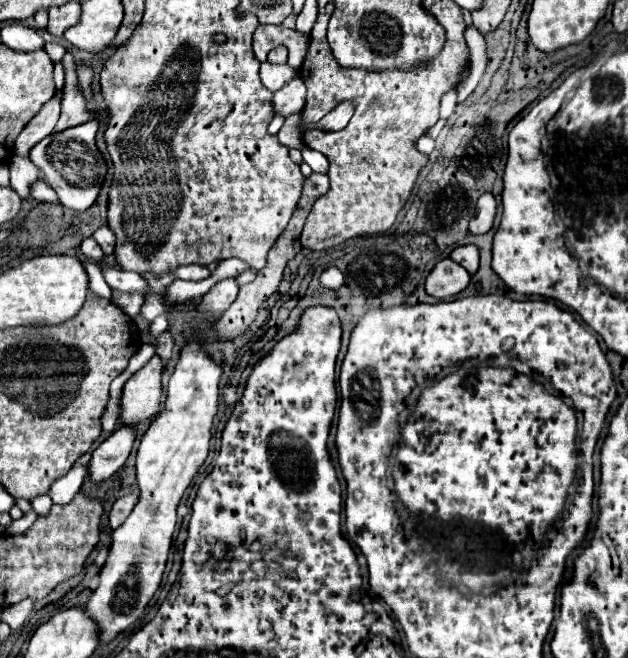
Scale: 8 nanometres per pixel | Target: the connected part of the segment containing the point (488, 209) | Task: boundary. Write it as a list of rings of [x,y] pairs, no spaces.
[[[490,192],[482,194],[476,204],[476,216],[470,220],[470,234],[484,234],[492,228],[496,216],[496,200]]]

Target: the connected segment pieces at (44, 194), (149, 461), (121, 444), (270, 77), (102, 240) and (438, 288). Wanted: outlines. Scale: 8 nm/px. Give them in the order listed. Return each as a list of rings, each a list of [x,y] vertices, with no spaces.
[[[36,180],[32,186],[30,186],[30,194],[34,200],[50,200],[50,202],[60,202],[56,192],[44,182],[44,180]]]
[[[188,344],[168,380],[164,410],[142,436],[136,452],[140,498],[128,520],[114,530],[110,554],[100,570],[100,584],[86,604],[88,614],[102,626],[100,642],[114,640],[118,632],[134,624],[160,586],[176,530],[176,506],[208,456],[210,428],[218,410],[220,374],[220,364],[210,360],[198,344]]]
[[[118,428],[94,452],[88,462],[88,480],[100,484],[126,462],[134,442],[132,428]]]
[[[262,62],[260,64],[260,78],[262,84],[270,90],[276,92],[280,90],[284,84],[288,84],[290,80],[294,80],[298,76],[298,70],[294,70],[288,64],[272,64],[272,62]]]
[[[100,226],[100,228],[92,234],[92,238],[100,244],[100,248],[102,248],[104,256],[110,256],[110,254],[114,252],[116,238],[114,238],[114,234],[112,234],[112,230],[110,230],[108,226]]]
[[[444,258],[440,260],[434,270],[426,278],[426,292],[440,300],[456,296],[462,292],[470,282],[470,274],[454,260]]]

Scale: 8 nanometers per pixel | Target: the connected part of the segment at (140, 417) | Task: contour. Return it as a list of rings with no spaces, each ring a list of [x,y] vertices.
[[[152,356],[150,362],[124,384],[118,416],[120,426],[136,426],[140,422],[152,420],[158,414],[162,396],[162,372],[164,366],[160,364],[160,358]]]

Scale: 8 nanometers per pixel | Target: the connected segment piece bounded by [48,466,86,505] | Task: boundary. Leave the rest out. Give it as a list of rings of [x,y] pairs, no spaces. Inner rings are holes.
[[[74,466],[66,476],[62,476],[62,480],[56,480],[50,486],[48,495],[52,502],[57,505],[68,504],[72,502],[72,498],[78,494],[82,482],[86,478],[86,468],[82,466]]]

